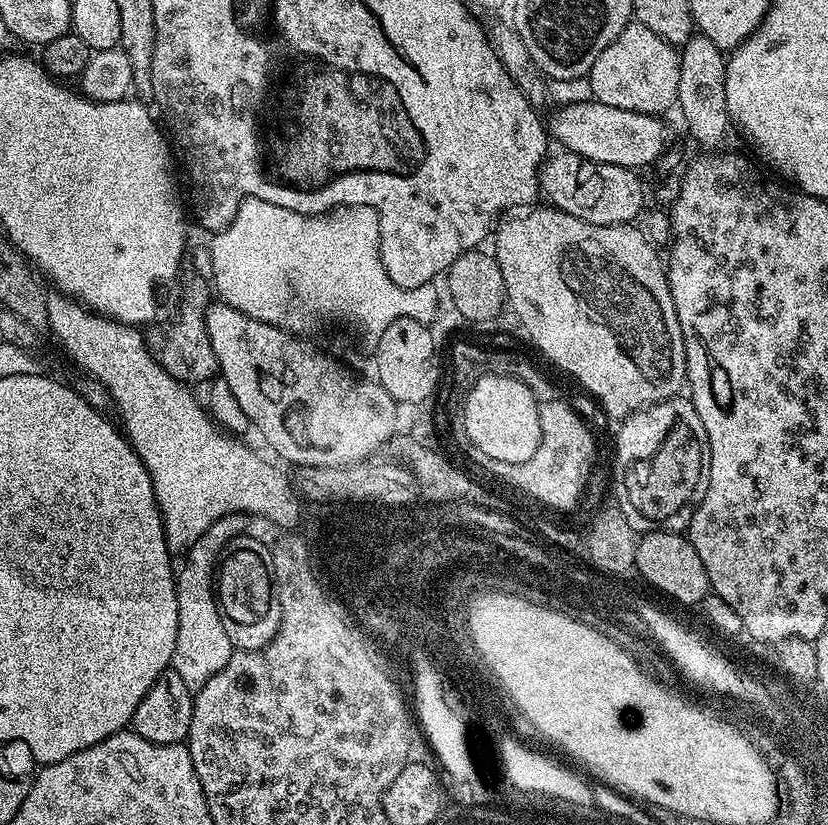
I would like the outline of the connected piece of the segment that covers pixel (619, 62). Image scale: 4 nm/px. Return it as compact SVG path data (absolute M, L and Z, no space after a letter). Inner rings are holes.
M630 22L622 34L618 34L618 38L614 38L614 42L610 42L602 54L598 54L598 62L594 62L590 79L595 99L606 106L660 116L668 107L676 104L679 73L677 49L658 38L654 30L646 30L646 26Z

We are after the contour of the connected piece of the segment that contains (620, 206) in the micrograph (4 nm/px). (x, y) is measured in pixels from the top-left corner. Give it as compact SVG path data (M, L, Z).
M567 150L557 153L549 155L540 168L540 188L551 207L598 226L632 224L646 208L644 184L633 169L587 160Z

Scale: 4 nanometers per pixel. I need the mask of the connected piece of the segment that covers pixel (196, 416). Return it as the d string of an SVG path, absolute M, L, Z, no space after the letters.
M52 294L48 296L48 328L64 347L65 354L84 371L81 373L102 382L110 394L115 411L120 411L122 431L150 474L164 523L164 537L169 546L181 544L181 549L192 548L194 542L198 542L198 538L202 538L202 534L206 534L206 530L218 522L218 518L231 512L253 512L276 524L292 524L299 518L300 504L296 501L291 482L270 461L263 460L254 449L247 448L243 439L222 430L206 411L205 405L196 401L192 393L195 391L183 380L174 379L157 362L153 349L148 349L139 327L120 324L63 294Z

